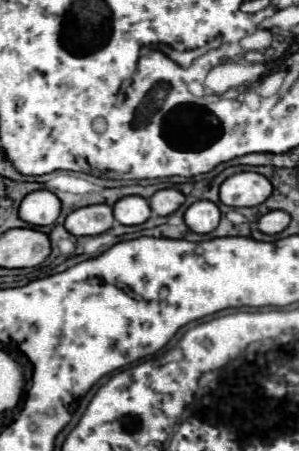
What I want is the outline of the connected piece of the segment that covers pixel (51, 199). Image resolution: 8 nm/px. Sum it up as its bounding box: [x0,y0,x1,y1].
[19,191,61,227]

